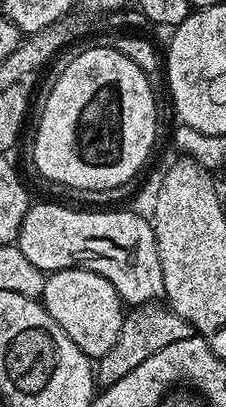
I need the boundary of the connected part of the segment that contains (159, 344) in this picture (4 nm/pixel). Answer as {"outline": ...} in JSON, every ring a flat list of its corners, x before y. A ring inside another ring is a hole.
{"outline":[[150,303,148,305,135,305,126,312,123,319,123,327,119,327,119,335,115,338,115,344,107,350,95,365,95,381,98,386,114,385,123,375,135,371,139,363,151,359,163,347,171,347,171,343,179,343,179,339,191,339,195,336,195,330,187,319,183,319,169,308,165,303]]}

